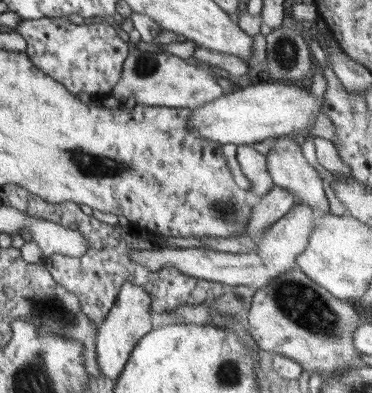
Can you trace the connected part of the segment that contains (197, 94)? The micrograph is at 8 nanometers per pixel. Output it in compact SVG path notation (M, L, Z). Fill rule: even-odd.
M130 46L121 77L110 93L123 104L129 97L135 97L137 104L191 109L201 107L224 95L215 76L216 73L210 67L191 65L170 53L155 53L146 47L139 49Z

